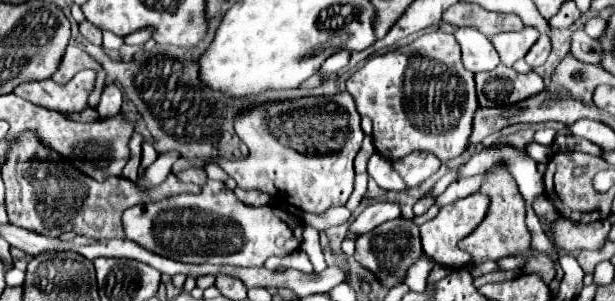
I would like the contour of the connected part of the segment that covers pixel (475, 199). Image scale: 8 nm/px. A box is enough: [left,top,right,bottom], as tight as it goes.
[421,194,489,268]

